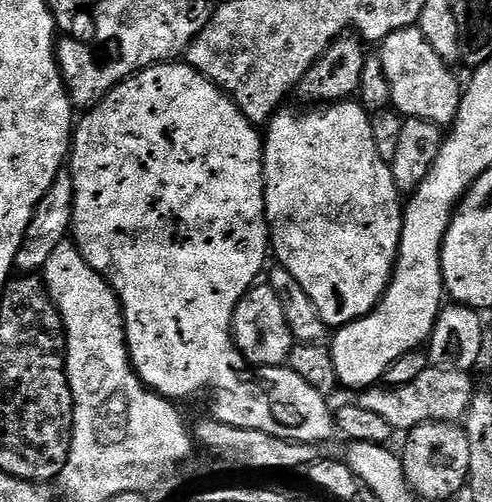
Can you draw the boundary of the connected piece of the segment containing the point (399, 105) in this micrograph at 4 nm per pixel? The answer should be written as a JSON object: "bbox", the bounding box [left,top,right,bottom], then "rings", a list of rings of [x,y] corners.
{"bbox":[377,28,463,128],"rings":[[[408,28],[393,32],[383,39],[377,56],[381,60],[389,84],[391,106],[404,119],[429,120],[441,128],[450,127],[454,123],[463,99],[461,82],[459,86],[454,72],[451,71],[454,69],[443,62],[437,52],[433,52],[433,44],[429,44],[429,40],[421,36],[419,29]]]}

